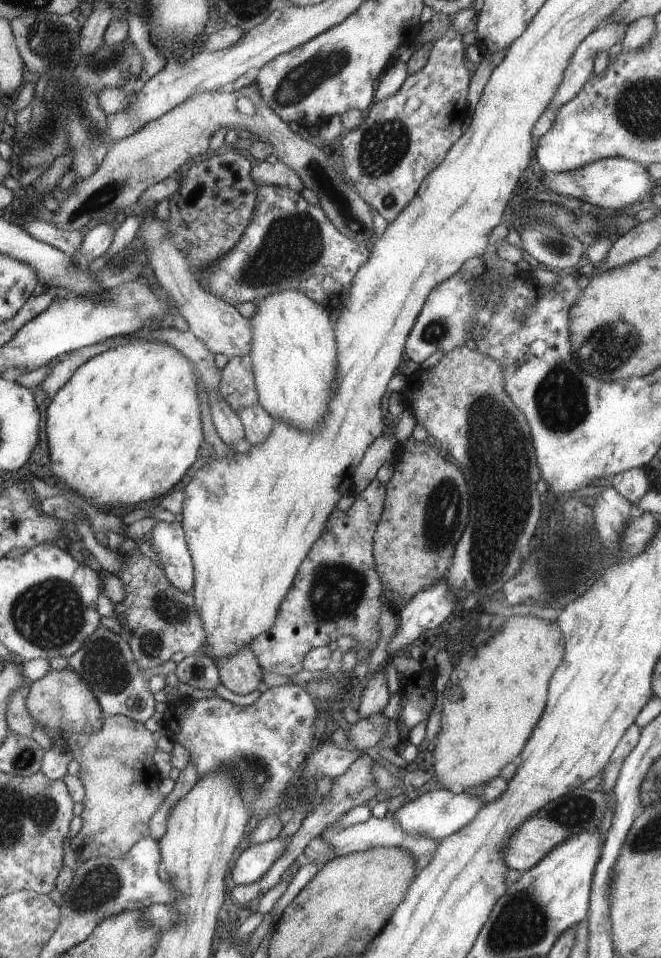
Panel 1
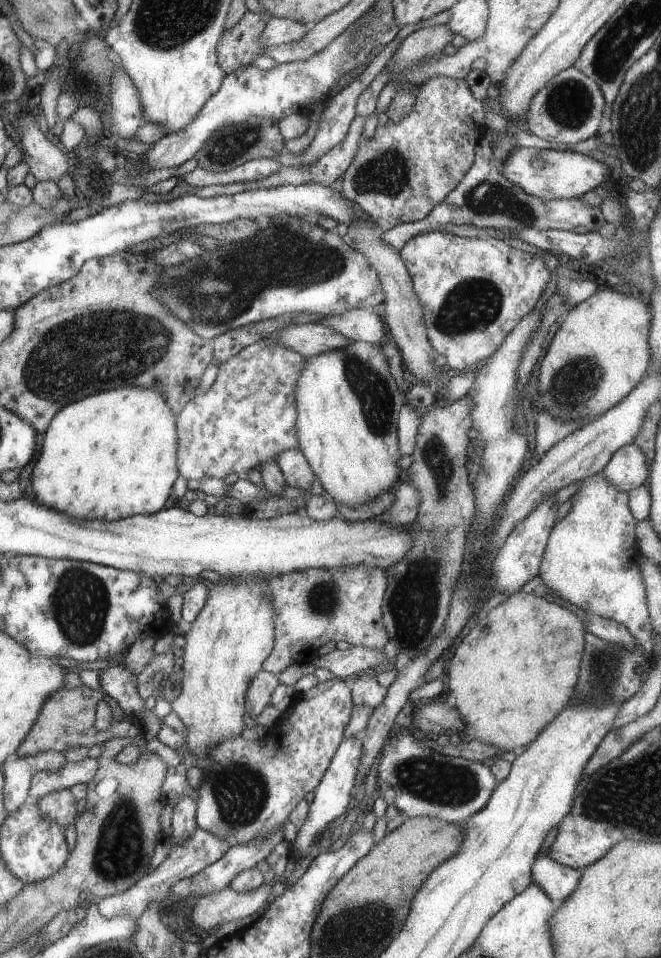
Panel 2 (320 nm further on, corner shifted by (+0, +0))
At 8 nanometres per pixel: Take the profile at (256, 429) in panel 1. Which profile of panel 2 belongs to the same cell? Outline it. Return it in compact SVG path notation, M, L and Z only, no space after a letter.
M288 449L277 460L283 472L287 486L300 488L300 490L317 489L317 480L314 471L300 449Z

